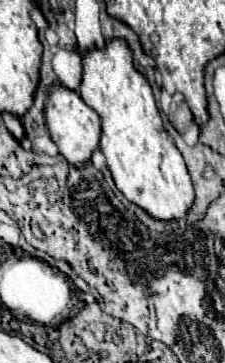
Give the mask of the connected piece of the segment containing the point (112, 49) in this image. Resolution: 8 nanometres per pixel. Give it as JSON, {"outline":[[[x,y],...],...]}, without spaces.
{"outline":[[[108,39],[102,49],[90,47],[84,51],[76,47],[76,53],[82,57],[82,83],[78,93],[102,119],[100,149],[106,157],[108,169],[112,169],[116,187],[126,195],[126,199],[140,205],[156,219],[184,217],[190,205],[194,203],[194,187],[180,151],[176,149],[172,137],[162,127],[162,117],[156,107],[152,87],[148,85],[148,79],[144,77],[144,73],[138,71],[134,65],[132,49],[124,39]]]}

